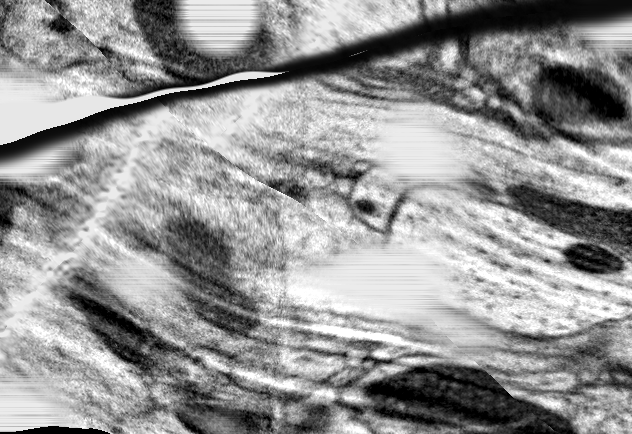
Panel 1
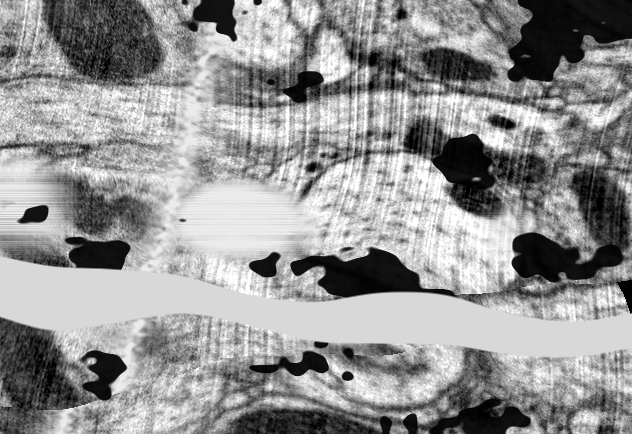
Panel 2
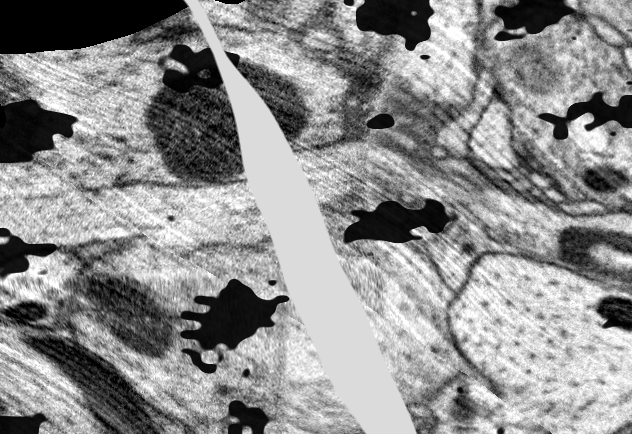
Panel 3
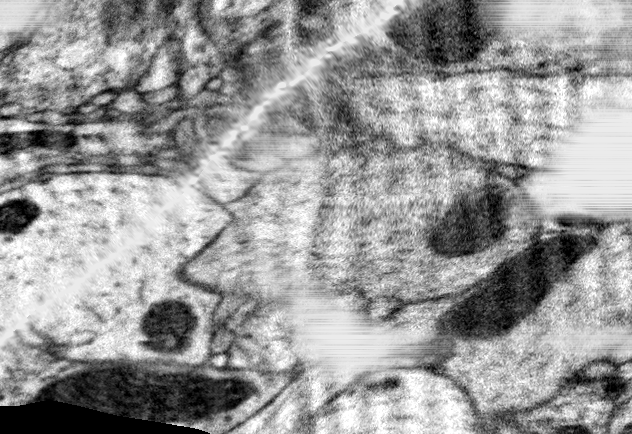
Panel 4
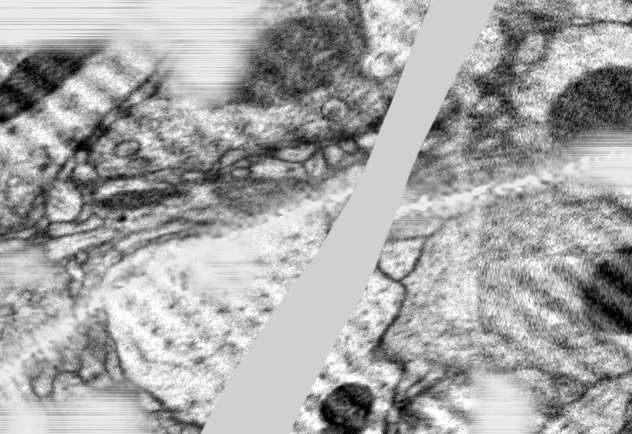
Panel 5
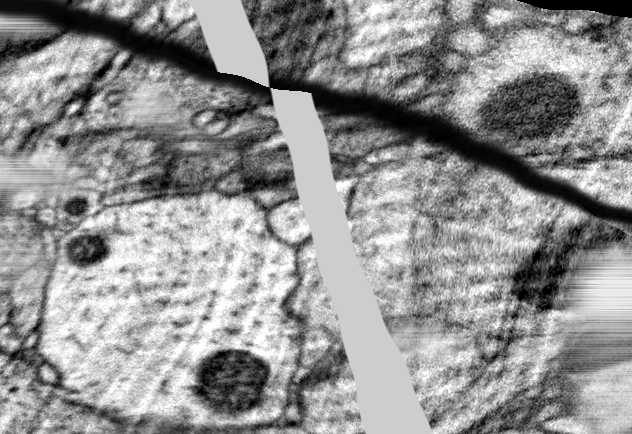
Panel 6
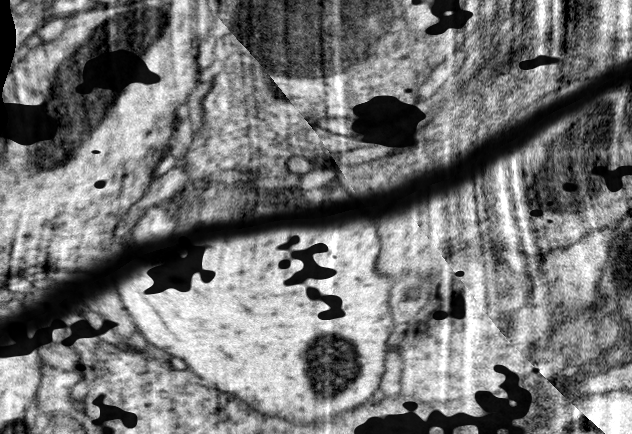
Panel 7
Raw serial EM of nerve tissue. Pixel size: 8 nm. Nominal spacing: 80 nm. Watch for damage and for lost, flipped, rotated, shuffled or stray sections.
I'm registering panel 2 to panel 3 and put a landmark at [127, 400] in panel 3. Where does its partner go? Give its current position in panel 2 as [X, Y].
[44, 358]

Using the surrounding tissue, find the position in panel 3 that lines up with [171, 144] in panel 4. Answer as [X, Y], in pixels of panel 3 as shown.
[480, 213]

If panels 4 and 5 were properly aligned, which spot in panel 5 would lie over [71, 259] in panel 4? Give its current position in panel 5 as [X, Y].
[197, 299]

